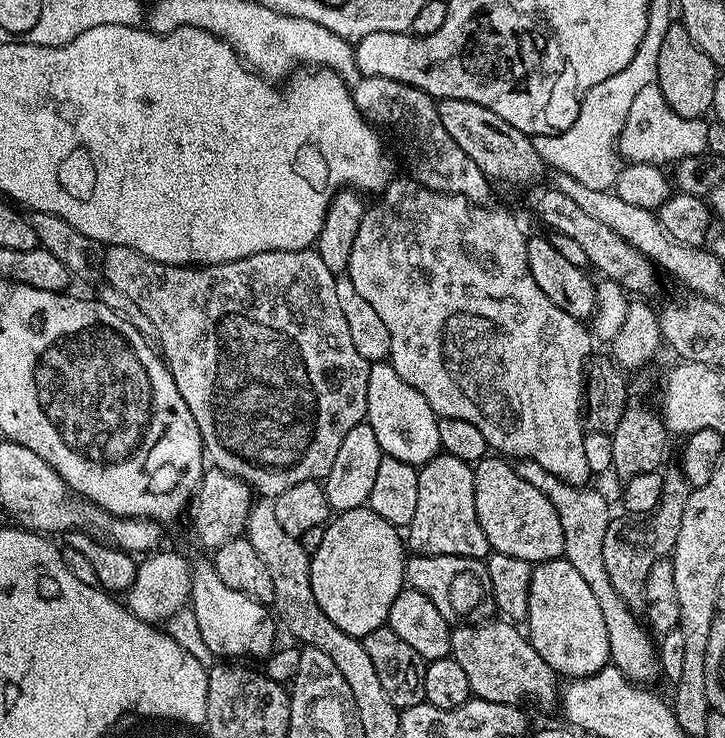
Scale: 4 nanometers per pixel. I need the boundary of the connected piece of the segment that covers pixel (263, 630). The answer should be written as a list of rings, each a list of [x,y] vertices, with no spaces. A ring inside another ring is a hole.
[[[211,559],[195,561],[190,607],[194,618],[198,618],[198,627],[206,646],[210,646],[210,650],[218,658],[267,658],[277,647],[278,624],[269,605],[246,598],[246,594],[238,594],[238,590],[230,590],[230,586],[226,586],[226,582],[218,578],[218,570],[214,570]]]

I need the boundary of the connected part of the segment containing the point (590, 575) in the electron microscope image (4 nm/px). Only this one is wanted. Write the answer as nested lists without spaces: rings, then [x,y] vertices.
[[[533,460],[519,461],[515,470],[519,476],[526,478],[526,482],[530,482],[530,486],[546,494],[550,506],[554,506],[558,514],[558,522],[562,522],[563,559],[568,560],[570,566],[582,574],[582,578],[586,578],[590,590],[594,590],[594,598],[598,598],[602,618],[606,621],[606,638],[610,638],[611,663],[633,682],[648,682],[644,680],[657,678],[657,645],[654,640],[652,642],[653,637],[641,617],[620,597],[618,590],[614,590],[610,574],[606,574],[606,562],[602,562],[602,541],[606,539],[606,526],[610,519],[607,498],[595,492],[592,486],[571,484],[558,478]]]

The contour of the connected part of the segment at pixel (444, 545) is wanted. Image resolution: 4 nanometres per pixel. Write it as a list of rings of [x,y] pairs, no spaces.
[[[436,456],[418,468],[418,506],[414,518],[406,525],[406,544],[413,553],[422,556],[465,556],[484,560],[489,555],[488,539],[478,522],[478,510],[474,506],[474,468],[462,462],[462,458]]]

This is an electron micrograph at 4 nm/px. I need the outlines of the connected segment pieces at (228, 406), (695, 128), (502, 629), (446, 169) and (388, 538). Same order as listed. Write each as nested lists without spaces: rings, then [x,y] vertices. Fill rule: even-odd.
[[[109,244],[102,252],[102,276],[105,276],[103,279],[116,290],[122,290],[122,294],[133,300],[142,309],[142,314],[146,314],[146,318],[154,322],[155,339],[160,340],[158,348],[162,359],[174,378],[174,386],[178,386],[178,394],[182,394],[182,402],[190,406],[190,414],[194,414],[194,422],[198,422],[207,459],[215,467],[246,481],[249,488],[264,498],[281,496],[286,490],[290,490],[290,486],[298,486],[298,482],[323,481],[327,478],[334,466],[338,449],[342,447],[342,438],[346,438],[346,434],[350,434],[354,426],[365,423],[368,415],[366,386],[370,362],[362,358],[362,354],[358,354],[358,349],[350,339],[350,329],[346,326],[346,318],[338,303],[337,277],[322,263],[322,258],[315,250],[274,250],[259,252],[250,258],[225,264],[181,266],[154,262],[126,246]]]
[[[655,82],[642,86],[638,94],[634,94],[634,102],[630,102],[630,114],[626,114],[626,122],[618,141],[619,151],[625,161],[633,164],[667,165],[667,160],[677,162],[692,155],[703,153],[708,146],[708,124],[700,118],[686,118],[672,109],[666,101],[662,90]]]
[[[488,618],[483,622],[464,622],[452,630],[452,651],[450,653],[453,660],[462,666],[462,671],[466,674],[466,679],[470,682],[470,690],[477,700],[486,702],[498,702],[499,704],[516,704],[516,696],[525,696],[528,700],[533,700],[536,704],[552,704],[558,700],[558,673],[542,659],[542,654],[534,650],[534,646],[528,643],[527,635],[520,632],[515,623],[504,618]]]
[[[360,76],[357,84],[351,85],[350,91],[357,110],[364,119],[377,129],[392,127],[394,135],[400,139],[404,147],[404,156],[408,159],[411,175],[420,184],[433,188],[436,192],[446,192],[466,196],[473,202],[484,202],[488,196],[490,181],[478,166],[446,134],[446,126],[442,126],[442,118],[438,116],[437,101],[413,84],[395,81],[394,78],[378,78],[377,76]]]
[[[367,506],[346,510],[329,519],[322,543],[310,556],[310,586],[318,606],[346,634],[363,637],[385,627],[394,598],[406,587],[406,544],[399,527]]]

